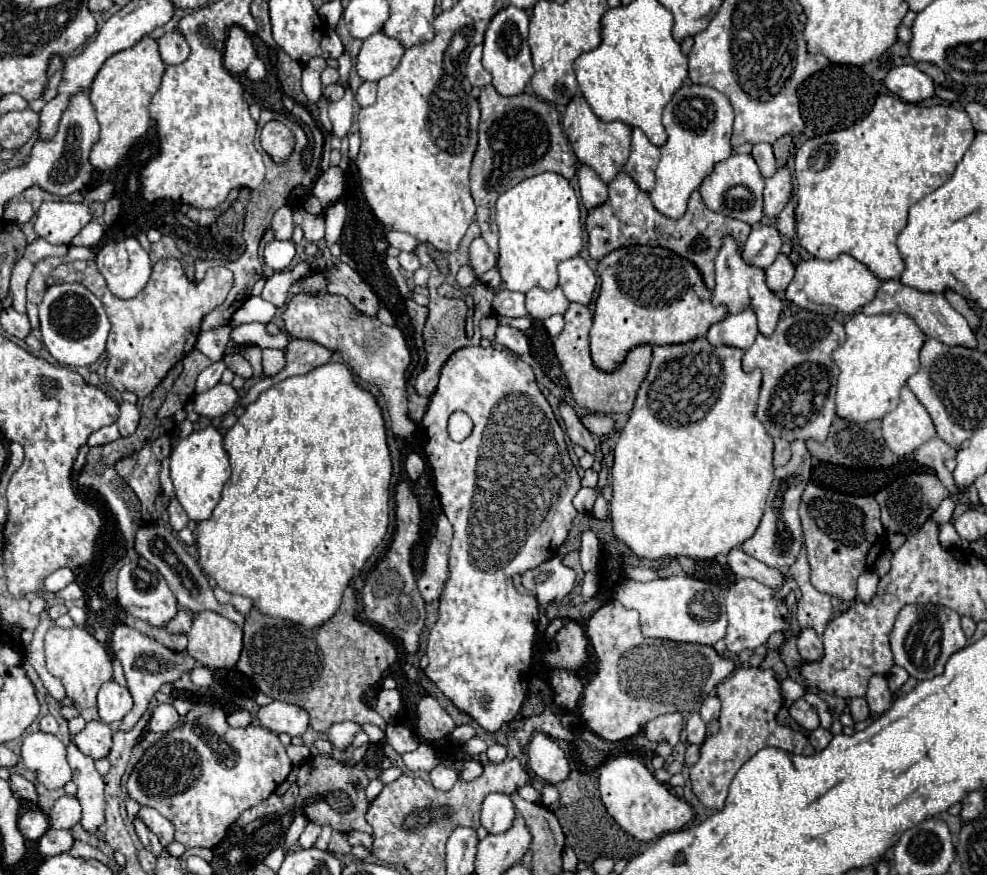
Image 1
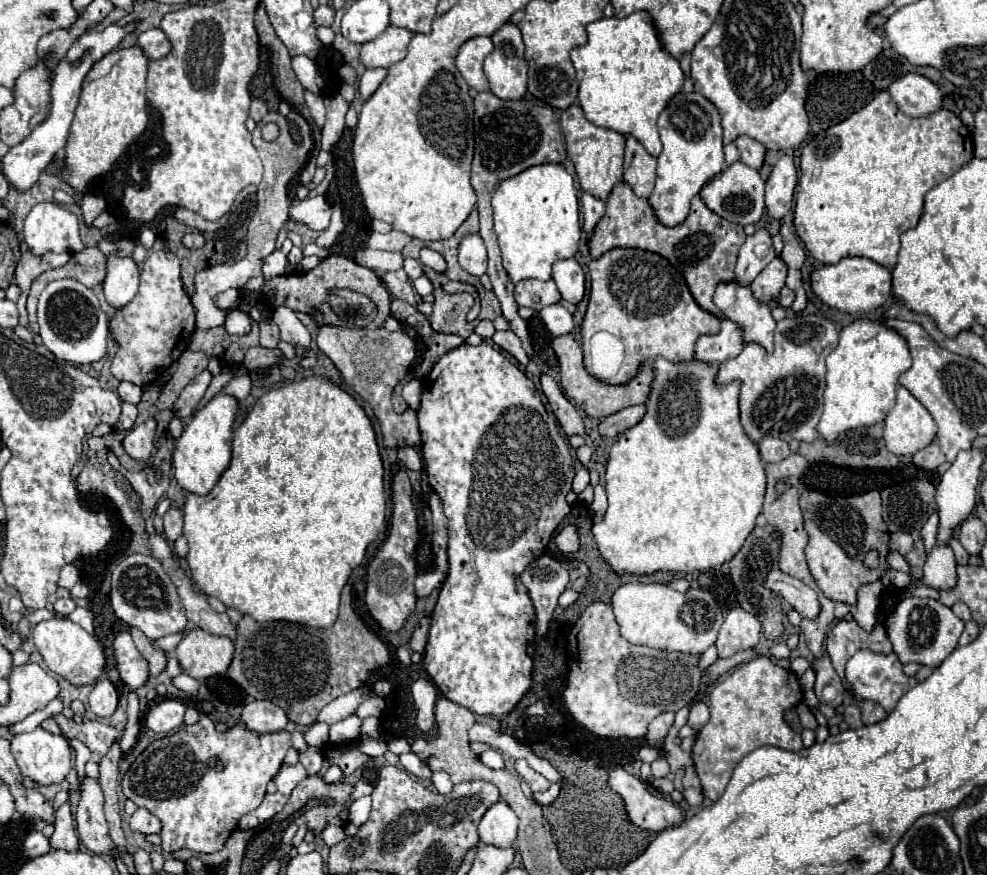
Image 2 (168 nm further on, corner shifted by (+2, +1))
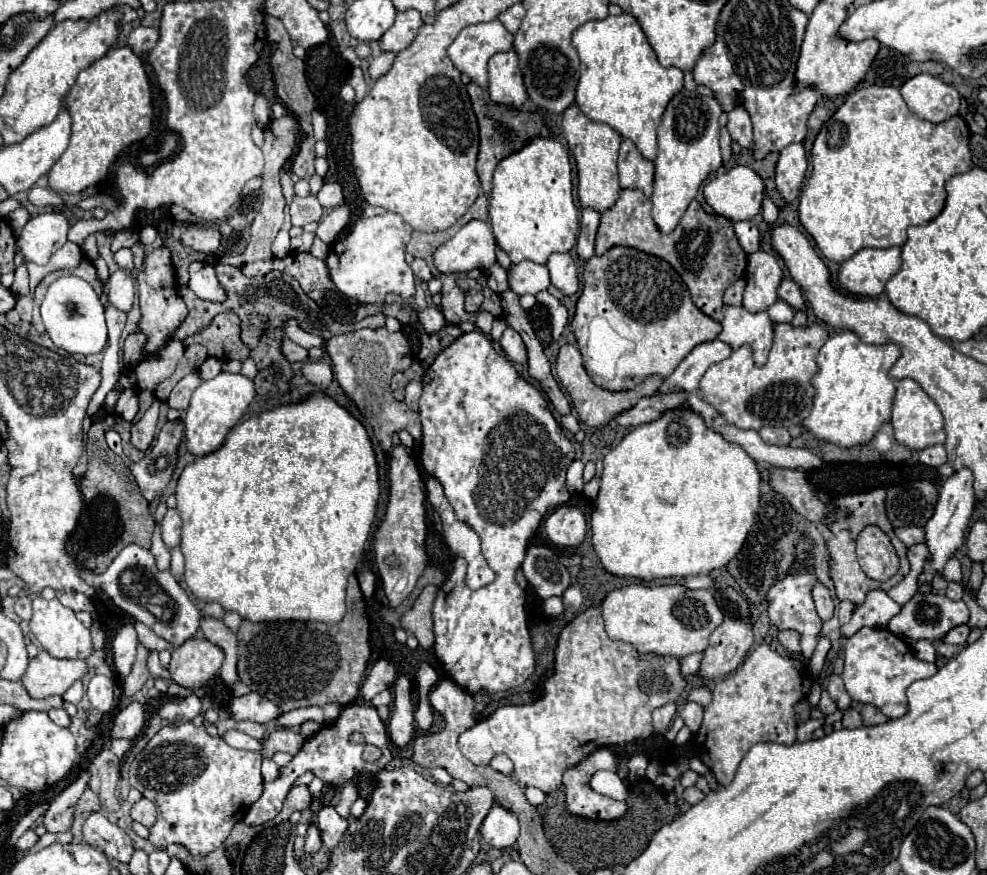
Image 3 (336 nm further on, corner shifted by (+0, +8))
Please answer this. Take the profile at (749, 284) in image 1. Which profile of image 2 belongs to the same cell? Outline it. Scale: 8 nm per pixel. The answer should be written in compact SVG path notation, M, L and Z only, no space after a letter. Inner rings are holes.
M736 281L720 283L714 293L714 303L726 319L740 325L744 343L758 343L766 353L774 349L772 335L776 321L770 315L770 307L754 299L750 287L738 285Z

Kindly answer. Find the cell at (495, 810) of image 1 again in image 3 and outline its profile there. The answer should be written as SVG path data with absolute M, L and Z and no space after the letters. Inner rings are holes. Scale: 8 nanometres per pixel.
M500 804L492 806L492 810L488 812L480 828L484 842L498 850L512 848L518 838L518 832L520 832L520 824L518 824L516 814L512 814L512 810Z

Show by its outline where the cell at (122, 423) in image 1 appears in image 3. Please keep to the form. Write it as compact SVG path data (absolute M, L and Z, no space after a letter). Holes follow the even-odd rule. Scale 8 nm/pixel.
M122 390L118 404L116 404L116 414L122 416L126 422L132 422L138 412L138 394L136 390Z

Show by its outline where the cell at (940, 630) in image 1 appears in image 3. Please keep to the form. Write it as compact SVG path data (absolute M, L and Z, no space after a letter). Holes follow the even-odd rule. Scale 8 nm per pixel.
M916 592L906 604L902 604L900 614L896 614L888 622L888 630L892 634L896 634L898 638L902 638L904 642L908 642L910 646L914 646L918 640L930 640L930 642L942 640L954 626L966 624L968 618L970 618L970 614L968 614L968 608L966 608L966 604L962 600L954 602L954 600L950 600L950 598L942 596L942 594Z

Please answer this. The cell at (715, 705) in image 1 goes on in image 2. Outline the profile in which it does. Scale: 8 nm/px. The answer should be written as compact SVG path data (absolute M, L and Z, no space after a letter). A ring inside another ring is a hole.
M704 701L696 703L692 709L690 709L690 717L688 717L688 725L694 729L694 731L700 731L702 725L710 719L710 713L708 713L708 705Z

